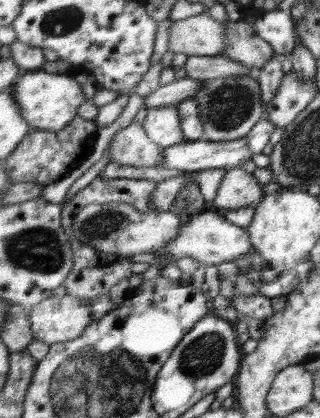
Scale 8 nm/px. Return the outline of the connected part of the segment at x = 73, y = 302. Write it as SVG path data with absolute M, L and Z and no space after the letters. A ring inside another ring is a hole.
M70 295L48 298L29 310L34 338L49 345L79 338L93 321L91 304Z

